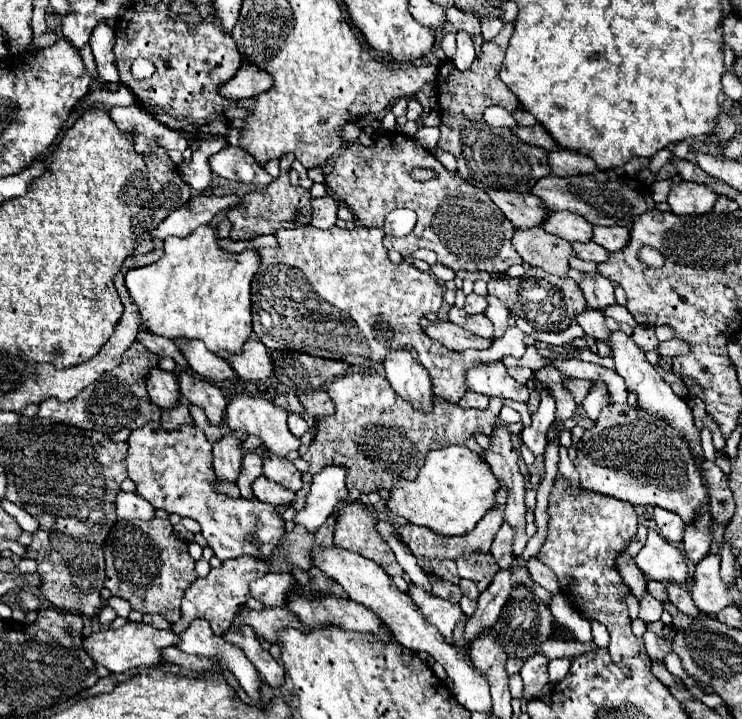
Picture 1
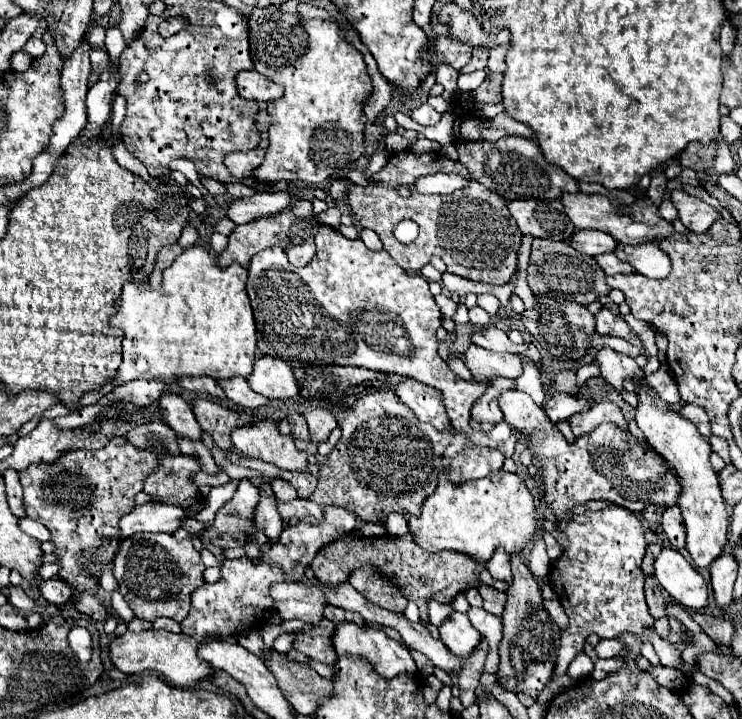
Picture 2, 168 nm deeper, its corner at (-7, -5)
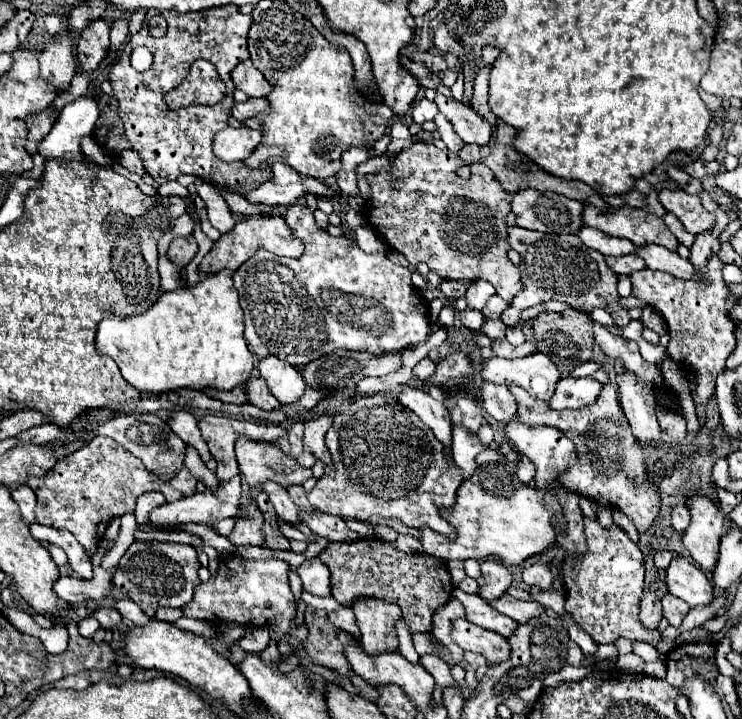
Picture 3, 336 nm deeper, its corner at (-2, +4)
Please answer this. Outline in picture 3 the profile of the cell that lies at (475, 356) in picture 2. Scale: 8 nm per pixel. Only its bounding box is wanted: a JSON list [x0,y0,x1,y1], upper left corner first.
[479,352,561,402]

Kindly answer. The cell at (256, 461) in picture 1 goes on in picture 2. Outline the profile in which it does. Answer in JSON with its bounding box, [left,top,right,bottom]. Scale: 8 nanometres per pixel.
[254,483,282,543]

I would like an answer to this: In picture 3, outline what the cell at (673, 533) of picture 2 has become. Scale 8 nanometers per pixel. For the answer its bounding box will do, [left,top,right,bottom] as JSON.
[671,506,689,532]

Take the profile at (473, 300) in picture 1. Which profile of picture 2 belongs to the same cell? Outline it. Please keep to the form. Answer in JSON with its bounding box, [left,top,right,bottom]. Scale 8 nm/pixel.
[470,307,492,329]

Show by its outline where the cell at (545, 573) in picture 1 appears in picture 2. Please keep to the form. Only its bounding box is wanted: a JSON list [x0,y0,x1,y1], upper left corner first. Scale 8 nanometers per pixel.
[546,599,568,631]

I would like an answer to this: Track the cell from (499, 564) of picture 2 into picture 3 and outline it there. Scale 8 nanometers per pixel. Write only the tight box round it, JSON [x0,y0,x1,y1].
[479,558,511,600]

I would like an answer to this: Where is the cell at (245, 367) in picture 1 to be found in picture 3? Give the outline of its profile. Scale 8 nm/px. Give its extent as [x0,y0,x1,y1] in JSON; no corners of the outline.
[259,356,305,404]

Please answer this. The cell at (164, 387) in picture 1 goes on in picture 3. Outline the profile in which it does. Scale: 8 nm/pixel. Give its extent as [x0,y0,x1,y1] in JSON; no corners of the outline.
[169,408,209,462]

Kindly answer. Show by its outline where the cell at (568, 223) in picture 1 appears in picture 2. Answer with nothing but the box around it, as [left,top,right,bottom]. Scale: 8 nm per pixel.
[570,231,616,255]

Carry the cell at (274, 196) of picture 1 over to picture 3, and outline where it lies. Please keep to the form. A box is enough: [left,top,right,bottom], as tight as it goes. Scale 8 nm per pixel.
[199,214,303,274]

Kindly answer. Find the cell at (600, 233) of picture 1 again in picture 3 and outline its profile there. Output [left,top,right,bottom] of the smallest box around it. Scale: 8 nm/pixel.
[635,244,697,280]

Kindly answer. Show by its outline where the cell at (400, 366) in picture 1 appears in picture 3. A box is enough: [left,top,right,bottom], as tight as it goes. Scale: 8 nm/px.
[399,384,451,450]

